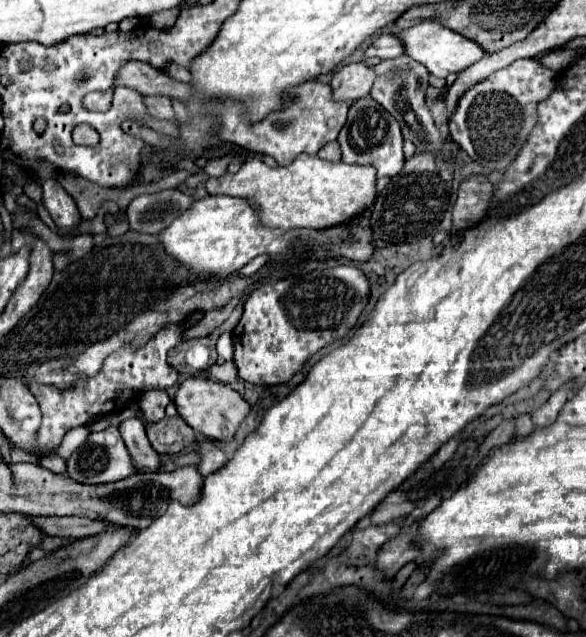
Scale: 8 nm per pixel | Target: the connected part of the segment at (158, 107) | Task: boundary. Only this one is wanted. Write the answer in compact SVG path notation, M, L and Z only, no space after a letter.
M145 97L145 105L153 117L165 119L165 121L175 121L175 113L173 113L169 97Z

